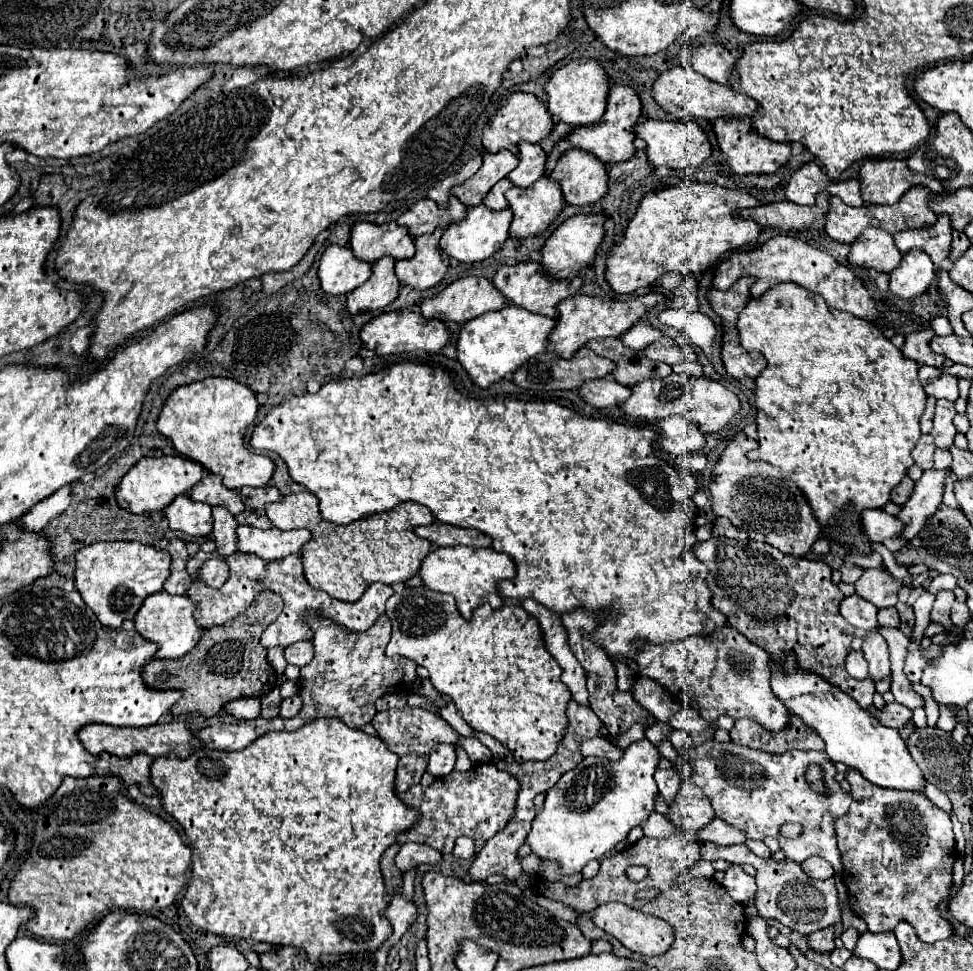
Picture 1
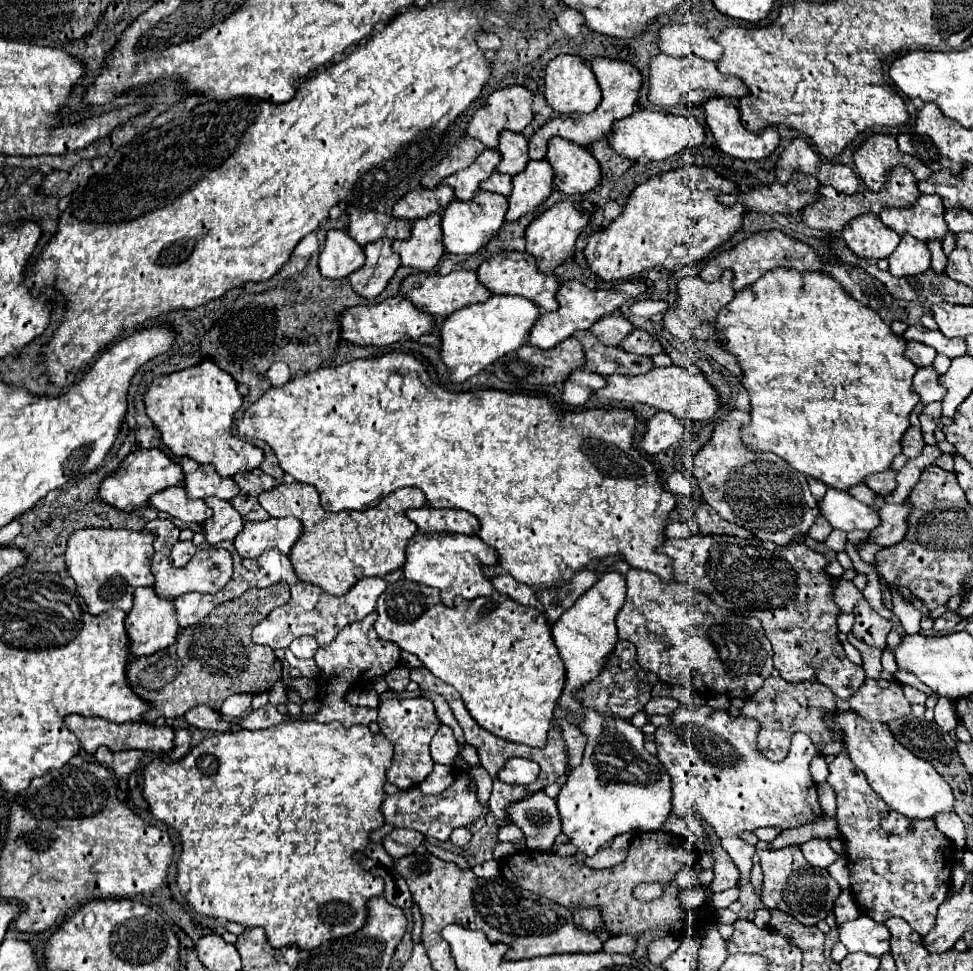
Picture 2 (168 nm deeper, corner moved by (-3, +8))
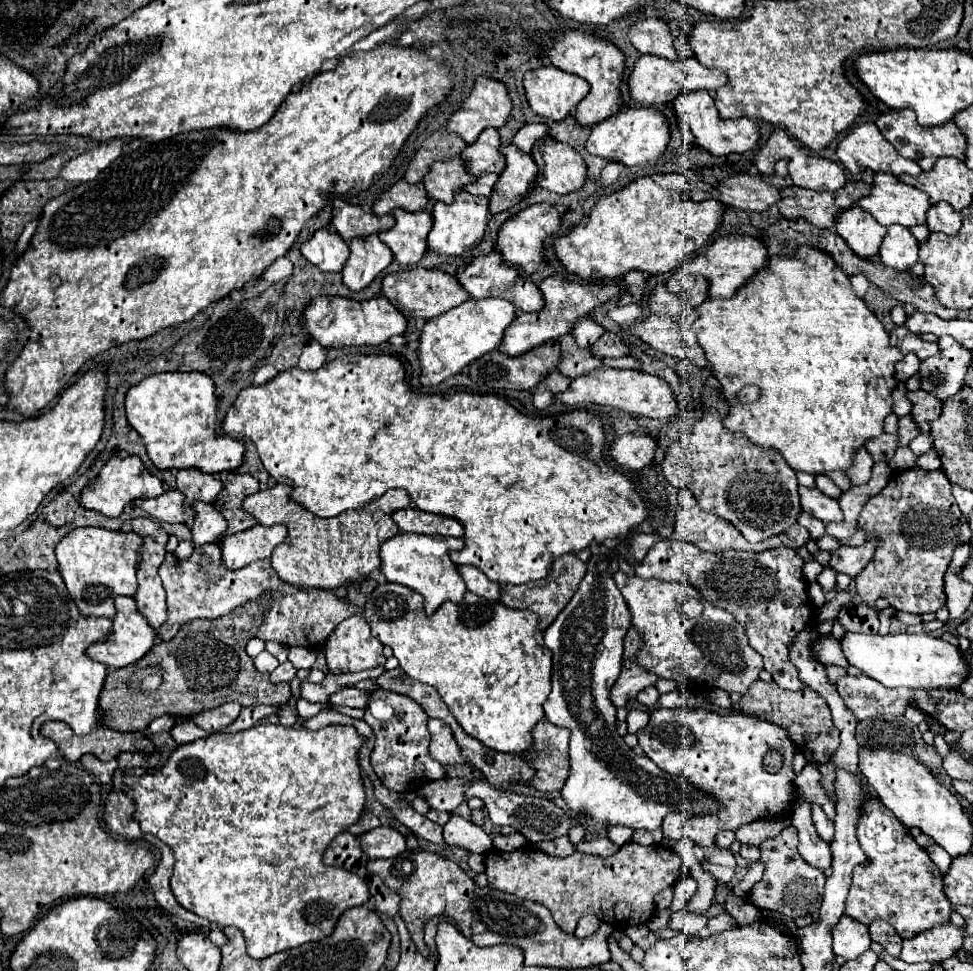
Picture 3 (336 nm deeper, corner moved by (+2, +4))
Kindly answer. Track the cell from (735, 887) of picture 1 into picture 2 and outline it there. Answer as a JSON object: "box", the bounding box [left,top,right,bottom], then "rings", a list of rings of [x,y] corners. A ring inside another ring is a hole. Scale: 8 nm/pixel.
{"box":[654,704,822,886],"rings":[[[682,704],[668,718],[668,724],[658,726],[654,742],[658,760],[666,766],[674,784],[670,816],[682,820],[686,820],[686,816],[702,816],[740,868],[738,886],[746,884],[750,880],[752,862],[748,844],[738,836],[742,830],[756,830],[760,826],[796,828],[822,816],[816,784],[808,770],[818,750],[806,734],[796,732],[786,760],[774,764],[766,760],[756,746],[760,728],[756,718],[734,716],[728,708],[710,708],[708,704]]]}

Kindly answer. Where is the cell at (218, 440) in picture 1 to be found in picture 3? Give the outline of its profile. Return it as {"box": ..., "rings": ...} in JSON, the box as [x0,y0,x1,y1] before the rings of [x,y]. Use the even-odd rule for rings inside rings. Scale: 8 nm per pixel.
{"box":[125,372,245,474],"rings":[[[203,372],[153,374],[133,386],[125,396],[127,420],[145,442],[147,454],[157,468],[197,468],[205,474],[237,470],[245,458],[245,444],[215,432],[217,422],[215,382]]]}

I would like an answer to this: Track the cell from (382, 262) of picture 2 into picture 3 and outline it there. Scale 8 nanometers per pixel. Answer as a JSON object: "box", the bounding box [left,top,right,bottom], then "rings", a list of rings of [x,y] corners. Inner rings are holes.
{"box":[341,234,393,292],"rings":[[[377,234],[351,240],[349,250],[351,256],[341,276],[343,276],[343,284],[353,292],[365,290],[393,260],[391,250],[379,240]]]}

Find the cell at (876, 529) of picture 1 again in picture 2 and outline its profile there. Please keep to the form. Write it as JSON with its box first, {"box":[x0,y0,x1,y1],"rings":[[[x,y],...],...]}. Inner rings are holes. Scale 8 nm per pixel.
{"box":[818,488,880,532],"rings":[[[828,488],[826,496],[818,500],[822,516],[830,522],[832,528],[850,532],[850,530],[874,530],[880,524],[880,518],[866,504],[852,498],[848,492],[836,492]]]}

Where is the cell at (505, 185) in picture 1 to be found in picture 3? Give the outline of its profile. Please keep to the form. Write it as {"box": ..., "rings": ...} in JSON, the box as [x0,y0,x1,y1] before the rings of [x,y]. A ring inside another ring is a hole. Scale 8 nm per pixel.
{"box":[465,174,499,196],"rings":[[[483,174],[475,182],[467,184],[465,190],[471,192],[471,194],[475,194],[475,196],[491,196],[493,186],[495,186],[497,180],[499,180],[499,176],[495,176],[495,174]]]}

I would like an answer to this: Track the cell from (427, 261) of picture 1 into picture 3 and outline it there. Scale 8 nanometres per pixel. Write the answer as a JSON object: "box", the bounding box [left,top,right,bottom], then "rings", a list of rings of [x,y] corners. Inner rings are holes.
{"box":[379,210,433,266],"rings":[[[395,210],[393,216],[397,224],[391,230],[379,234],[379,238],[391,248],[395,260],[401,266],[413,266],[427,252],[427,234],[431,230],[433,218],[429,212],[413,214],[403,210]]]}

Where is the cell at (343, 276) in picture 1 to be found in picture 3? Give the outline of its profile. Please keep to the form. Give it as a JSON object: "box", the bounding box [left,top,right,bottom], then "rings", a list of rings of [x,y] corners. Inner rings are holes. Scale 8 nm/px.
{"box":[301,228,349,272],"rings":[[[331,228],[317,230],[301,248],[303,256],[321,272],[341,272],[349,258],[347,242]]]}

